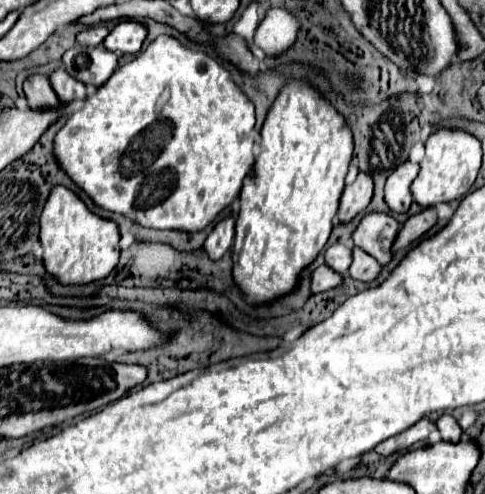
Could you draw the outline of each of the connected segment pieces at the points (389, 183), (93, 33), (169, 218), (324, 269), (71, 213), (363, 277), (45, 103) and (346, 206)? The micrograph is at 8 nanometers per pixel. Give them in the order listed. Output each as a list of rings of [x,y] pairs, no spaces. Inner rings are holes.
[[[404,161],[400,163],[392,175],[388,175],[386,179],[386,203],[392,211],[396,213],[406,213],[408,207],[412,205],[412,193],[410,193],[410,185],[418,175],[418,165],[412,161]]]
[[[90,27],[90,29],[84,29],[78,33],[78,43],[80,45],[86,45],[86,47],[98,47],[102,45],[104,37],[108,35],[108,29],[106,27]]]
[[[160,35],[156,41],[148,45],[148,49],[138,53],[132,61],[120,65],[108,79],[108,83],[104,83],[98,91],[94,85],[87,85],[86,90],[86,101],[76,107],[72,117],[68,117],[66,125],[56,135],[56,159],[60,159],[60,167],[64,167],[64,171],[74,179],[74,183],[82,187],[94,199],[96,205],[114,213],[122,213],[144,227],[200,231],[240,193],[242,181],[254,165],[254,141],[250,141],[248,137],[254,129],[254,103],[232,81],[230,71],[218,59],[210,57],[206,51],[192,51],[172,35]]]
[[[320,265],[310,275],[310,291],[312,293],[328,291],[328,289],[340,285],[340,283],[342,283],[342,275],[338,275],[336,271],[332,271],[328,265]]]
[[[64,185],[52,187],[50,197],[46,199],[44,211],[40,215],[40,241],[44,247],[42,259],[44,259],[48,273],[56,275],[62,283],[90,283],[96,279],[104,279],[118,263],[118,257],[120,257],[118,239],[120,239],[120,231],[112,219],[104,219],[104,217],[98,217],[96,213],[92,213],[88,209],[88,205],[68,187],[64,187]]]
[[[354,245],[352,247],[352,265],[350,265],[348,273],[358,281],[372,281],[380,273],[380,263],[376,259],[372,259],[372,255],[368,255],[366,251],[362,251],[360,247]]]
[[[44,75],[28,77],[28,81],[24,83],[24,93],[28,97],[30,107],[34,109],[54,109],[60,103],[50,81]]]
[[[360,171],[358,177],[354,179],[354,183],[346,185],[342,199],[340,199],[340,213],[338,219],[342,223],[350,221],[356,213],[364,211],[372,199],[372,189],[374,189],[374,181],[372,175]]]

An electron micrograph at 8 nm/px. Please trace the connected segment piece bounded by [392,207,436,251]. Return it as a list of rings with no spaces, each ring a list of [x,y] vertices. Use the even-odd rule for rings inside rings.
[[[426,207],[420,213],[408,217],[408,221],[400,227],[400,231],[396,235],[392,251],[408,247],[412,241],[416,241],[418,237],[422,237],[434,223],[436,223],[436,211],[434,211],[434,207]]]

